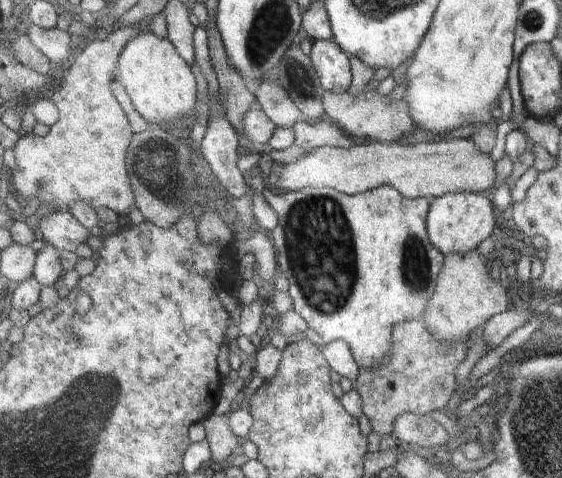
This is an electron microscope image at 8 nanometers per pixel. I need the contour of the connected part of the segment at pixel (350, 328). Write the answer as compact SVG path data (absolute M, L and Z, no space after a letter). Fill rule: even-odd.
M389 185L356 195L348 195L331 187L305 187L303 190L291 191L284 195L276 195L265 190L263 195L277 211L279 217L277 228L275 228L275 232L272 231L271 233L275 248L278 250L276 258L280 275L288 280L289 294L294 300L294 310L308 322L309 328L323 337L324 344L329 344L333 340L344 340L350 347L351 354L359 369L378 369L385 365L394 347L393 329L402 322L422 318L425 305L433 296L435 279L443 266L444 255L429 242L428 234L425 234L425 225L427 224L425 214L428 214L427 200L423 200L423 197L405 198L396 188Z

